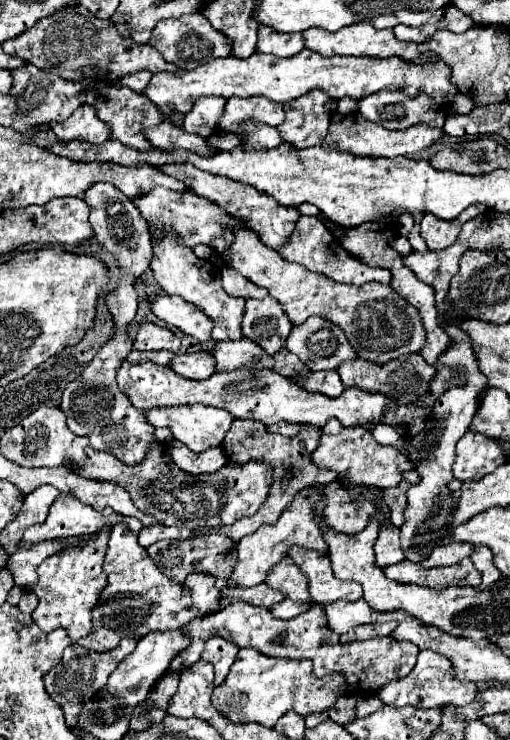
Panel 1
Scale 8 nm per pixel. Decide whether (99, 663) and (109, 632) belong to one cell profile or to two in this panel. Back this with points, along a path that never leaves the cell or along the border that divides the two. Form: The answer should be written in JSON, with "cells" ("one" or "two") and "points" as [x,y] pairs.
{"cells":"two","points":[[78,643],[88,650],[106,653],[114,650],[124,638],[135,638],[139,641]]}

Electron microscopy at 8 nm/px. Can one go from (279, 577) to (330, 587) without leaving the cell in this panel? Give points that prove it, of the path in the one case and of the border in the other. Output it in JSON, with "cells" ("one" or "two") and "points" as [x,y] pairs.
{"cells":"two","points":[[286,557],[292,560],[307,578],[308,590],[313,603]]}

